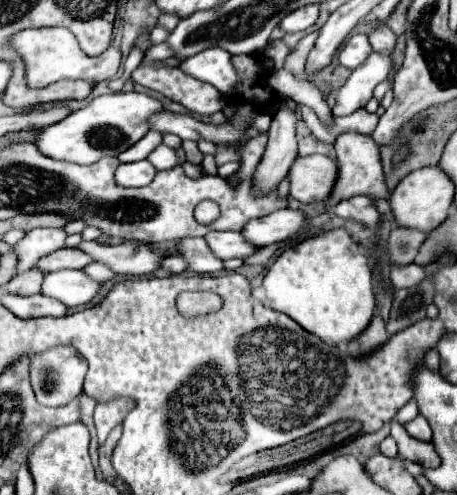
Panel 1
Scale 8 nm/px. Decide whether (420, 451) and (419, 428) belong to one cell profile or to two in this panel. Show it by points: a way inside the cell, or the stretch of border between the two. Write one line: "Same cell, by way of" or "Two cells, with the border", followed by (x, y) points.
Two cells, with the border (403, 425), (404, 430), (406, 430), (406, 432), (408, 432), (409, 435), (412, 435), (415, 439), (421, 440), (422, 442), (432, 441)

